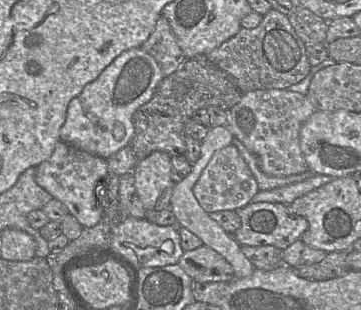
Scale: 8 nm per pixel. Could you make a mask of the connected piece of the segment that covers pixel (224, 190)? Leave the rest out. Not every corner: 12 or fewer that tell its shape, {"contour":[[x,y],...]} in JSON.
{"contour":[[238,149],[217,150],[193,187],[207,212],[237,210],[259,191]]}

